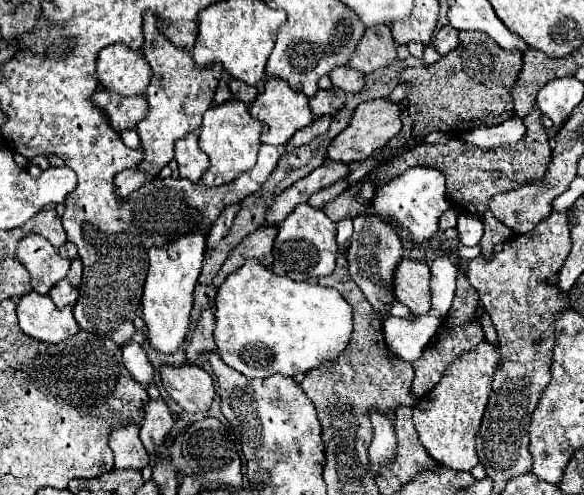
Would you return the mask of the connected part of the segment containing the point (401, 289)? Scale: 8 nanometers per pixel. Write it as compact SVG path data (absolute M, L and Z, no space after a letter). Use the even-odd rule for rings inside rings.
M404 257L400 267L394 271L394 295L396 301L404 303L414 315L424 315L432 309L430 291L430 267L422 261Z

